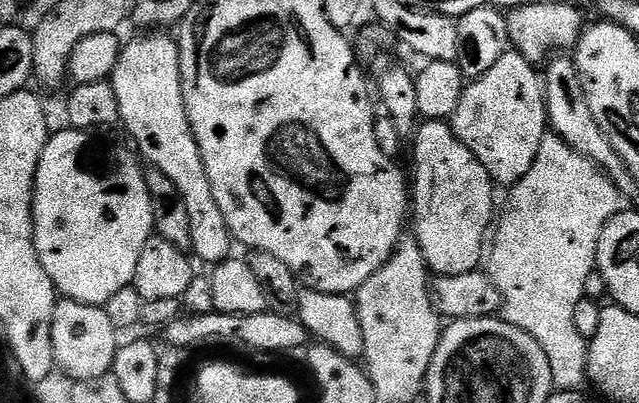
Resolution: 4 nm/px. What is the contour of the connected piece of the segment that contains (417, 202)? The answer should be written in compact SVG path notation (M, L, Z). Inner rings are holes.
M428 120L420 125L413 132L413 238L419 243L427 267L435 276L469 274L485 260L489 229L497 216L497 185L489 170L477 162L473 150L453 134L450 123Z

